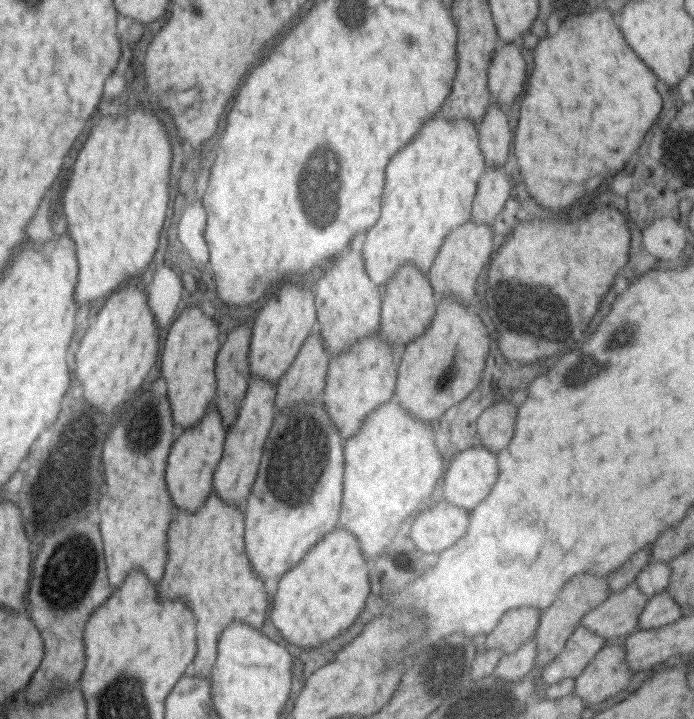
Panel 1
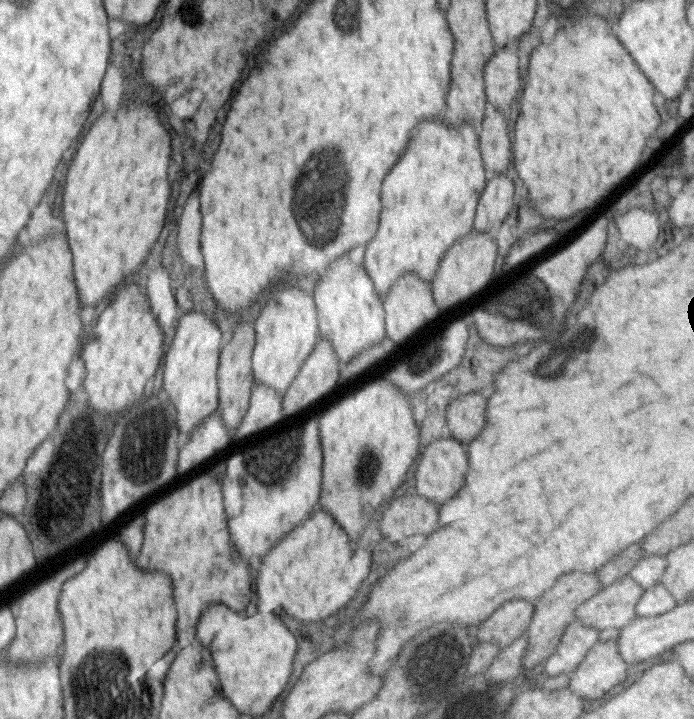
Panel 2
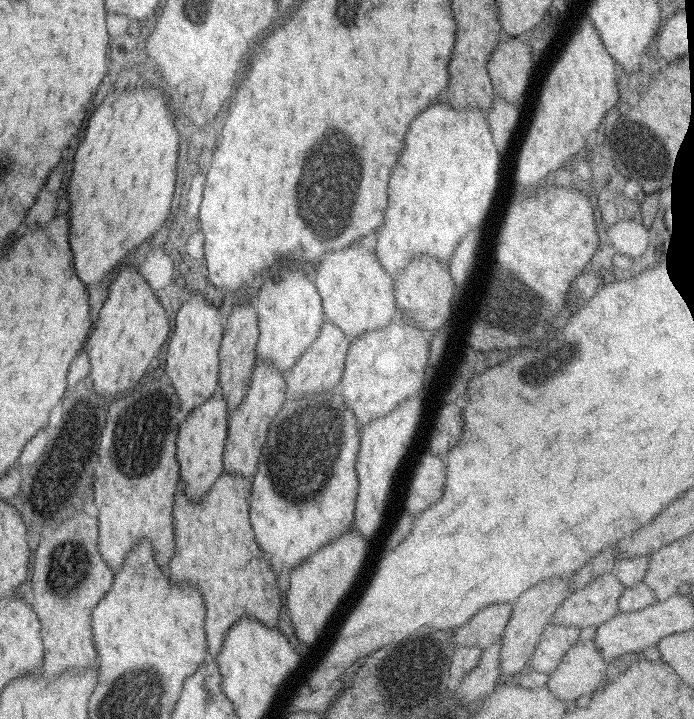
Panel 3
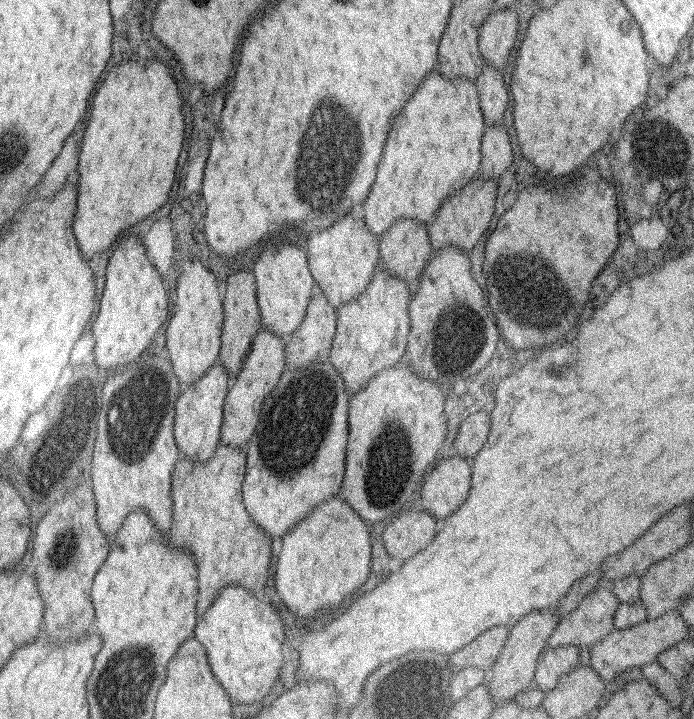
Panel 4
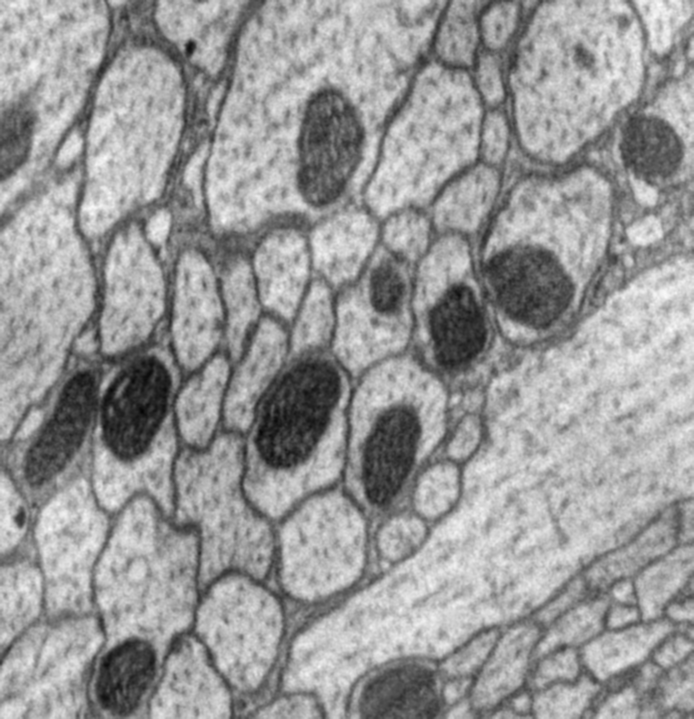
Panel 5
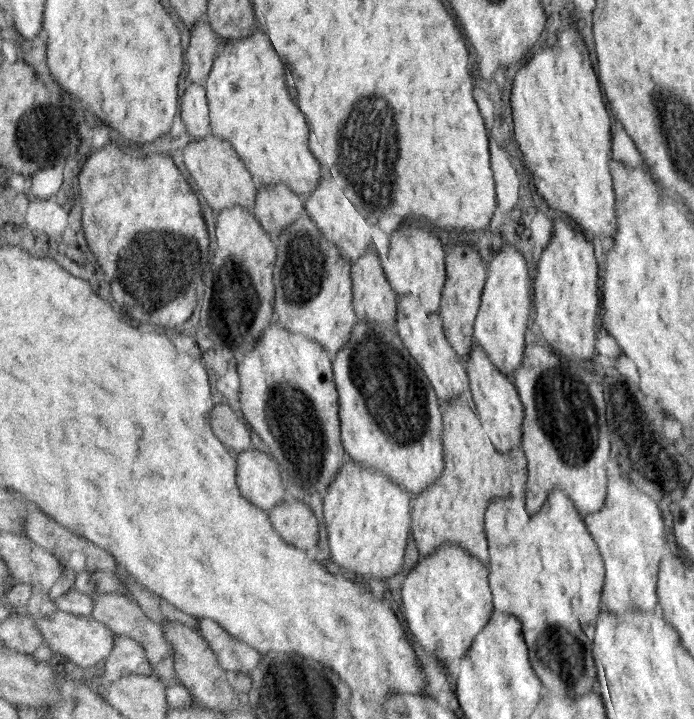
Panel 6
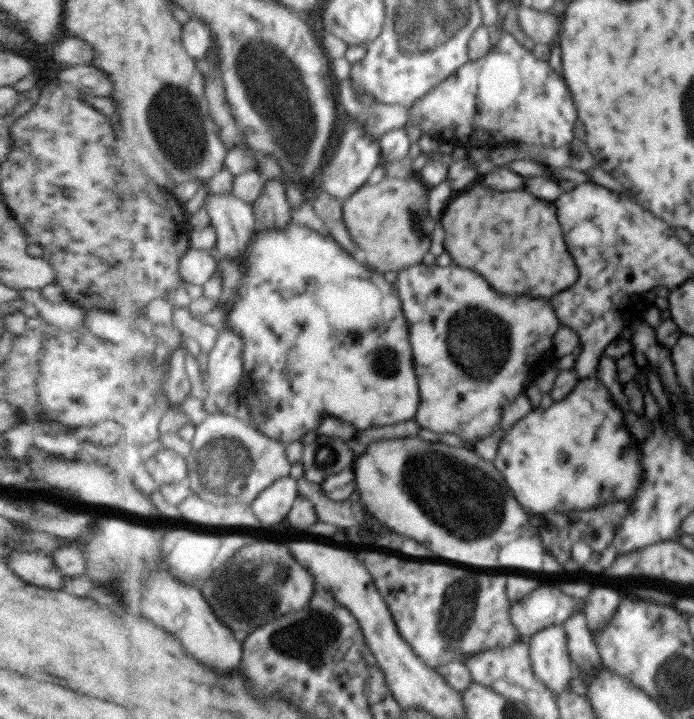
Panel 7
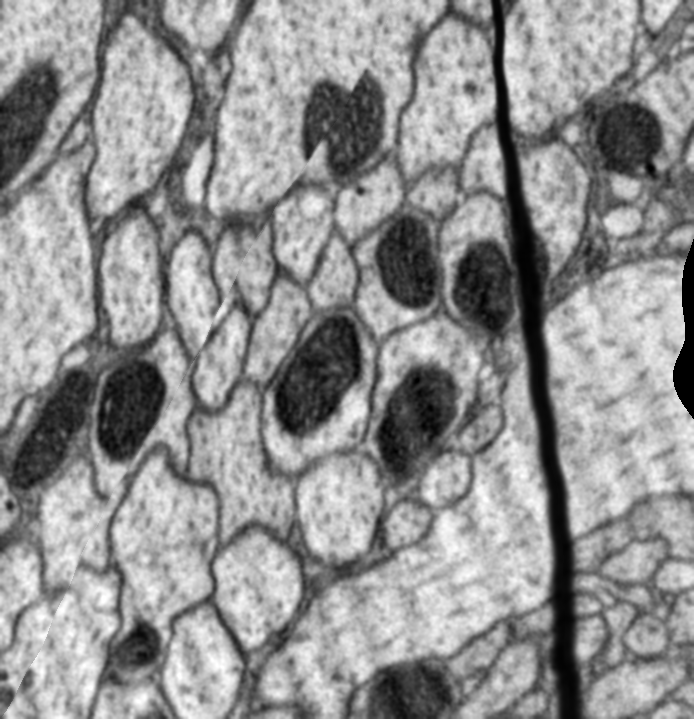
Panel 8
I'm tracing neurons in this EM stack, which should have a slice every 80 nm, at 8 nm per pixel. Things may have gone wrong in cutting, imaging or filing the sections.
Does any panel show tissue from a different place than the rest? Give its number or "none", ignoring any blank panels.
7

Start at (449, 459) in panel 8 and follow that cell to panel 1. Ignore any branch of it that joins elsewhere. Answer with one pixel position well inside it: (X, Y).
(472, 475)

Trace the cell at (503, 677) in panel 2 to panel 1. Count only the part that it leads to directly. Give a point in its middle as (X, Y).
(516, 666)

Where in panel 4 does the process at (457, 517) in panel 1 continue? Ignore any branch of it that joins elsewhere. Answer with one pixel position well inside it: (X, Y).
(410, 533)

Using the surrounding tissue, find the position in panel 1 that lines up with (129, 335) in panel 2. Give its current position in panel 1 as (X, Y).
(130, 318)

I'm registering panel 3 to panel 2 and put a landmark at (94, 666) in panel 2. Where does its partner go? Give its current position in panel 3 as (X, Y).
(123, 696)

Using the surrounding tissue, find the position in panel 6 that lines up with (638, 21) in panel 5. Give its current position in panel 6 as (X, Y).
(49, 8)

